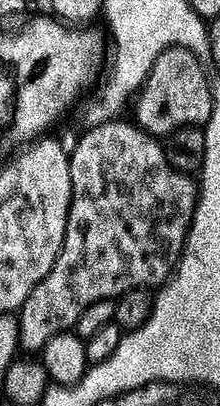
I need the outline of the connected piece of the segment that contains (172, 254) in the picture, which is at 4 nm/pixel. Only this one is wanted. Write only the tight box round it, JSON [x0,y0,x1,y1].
[17,121,199,353]

